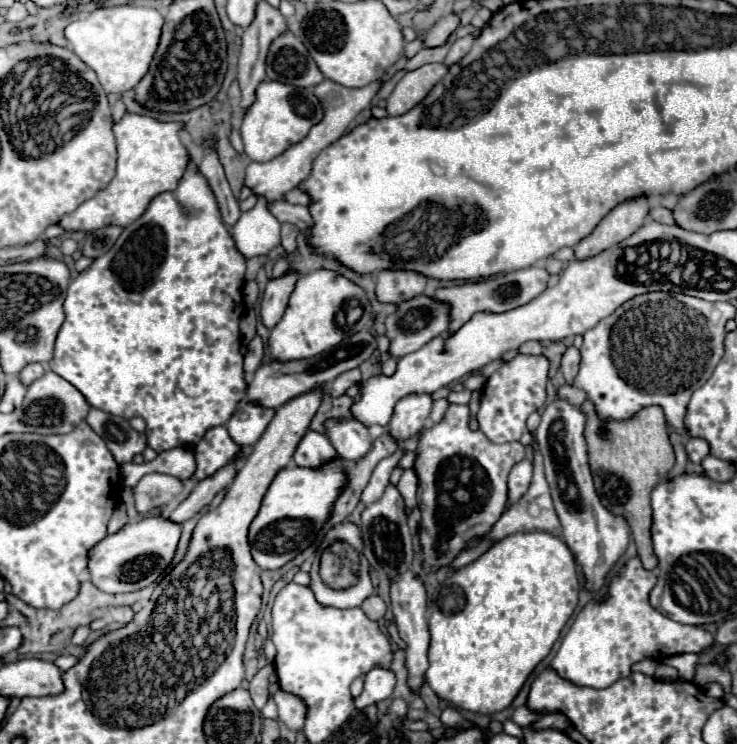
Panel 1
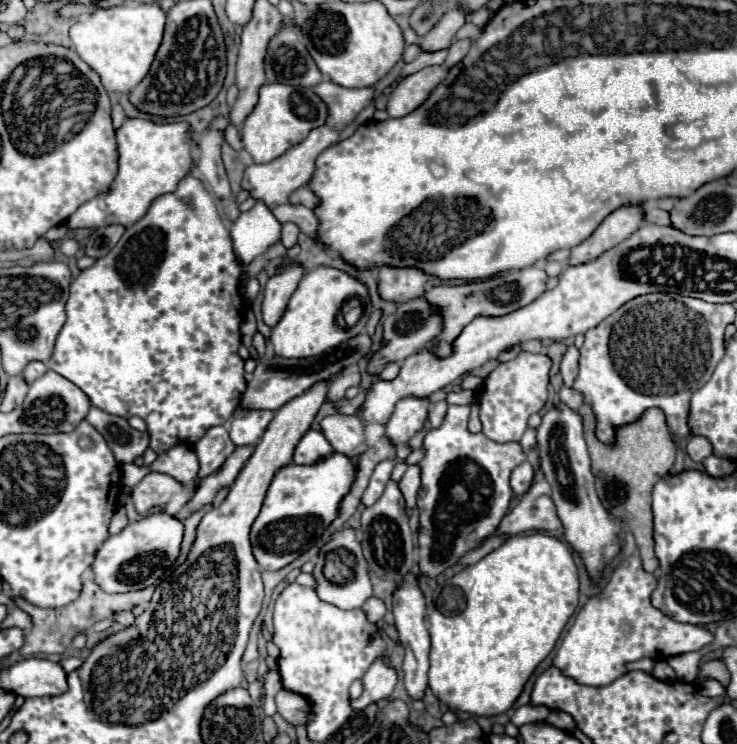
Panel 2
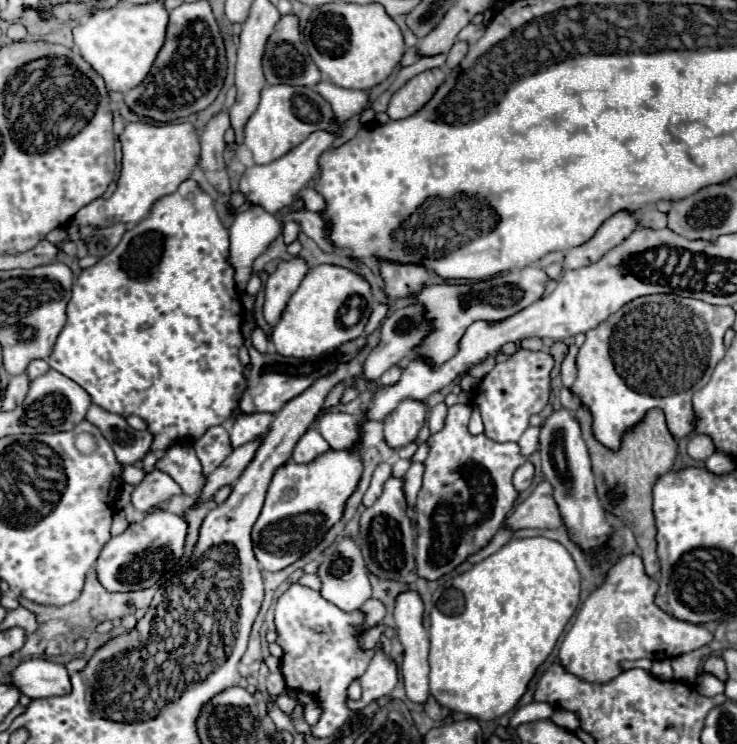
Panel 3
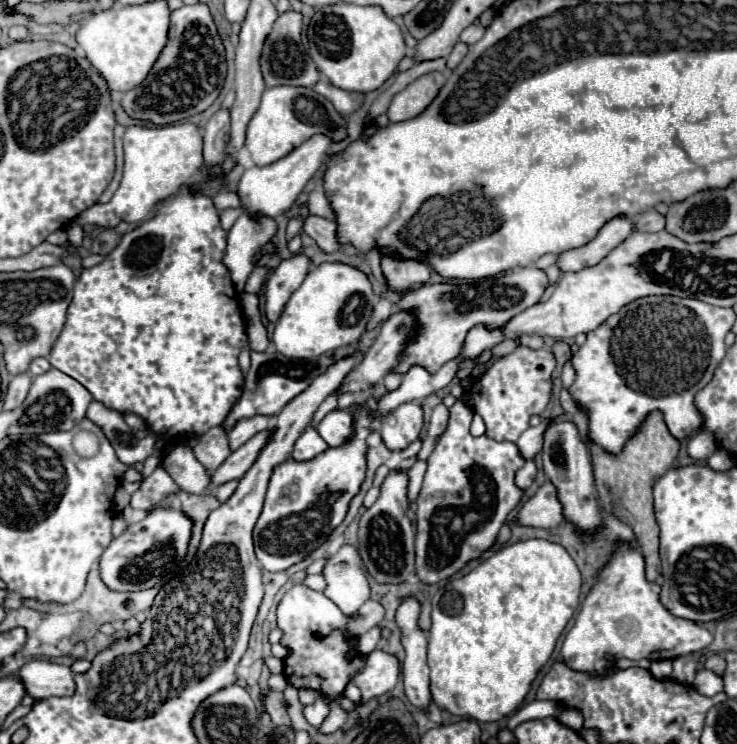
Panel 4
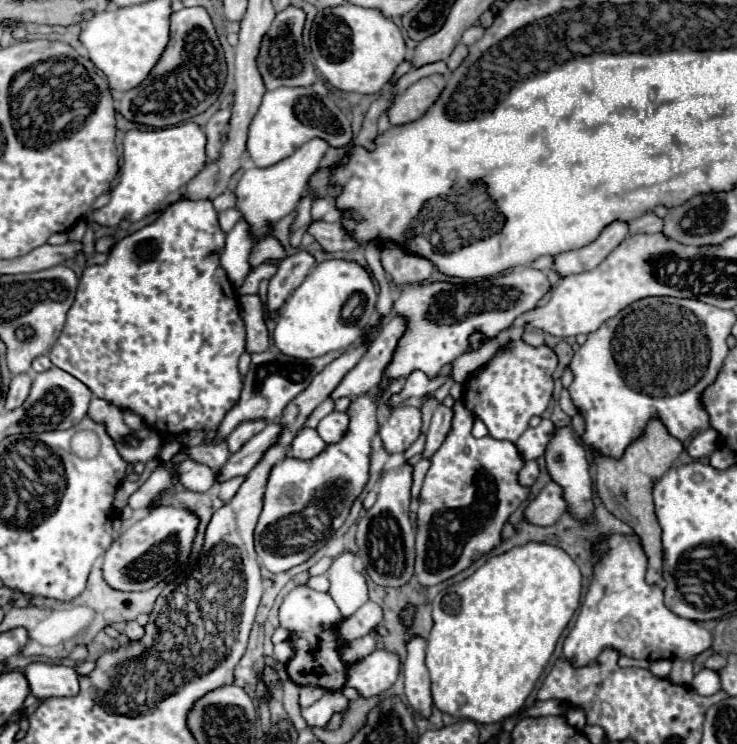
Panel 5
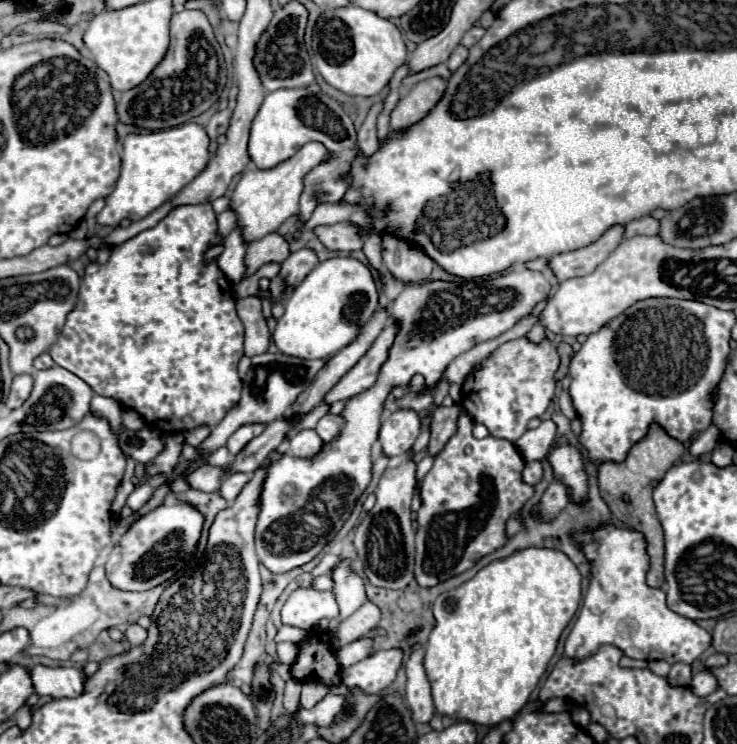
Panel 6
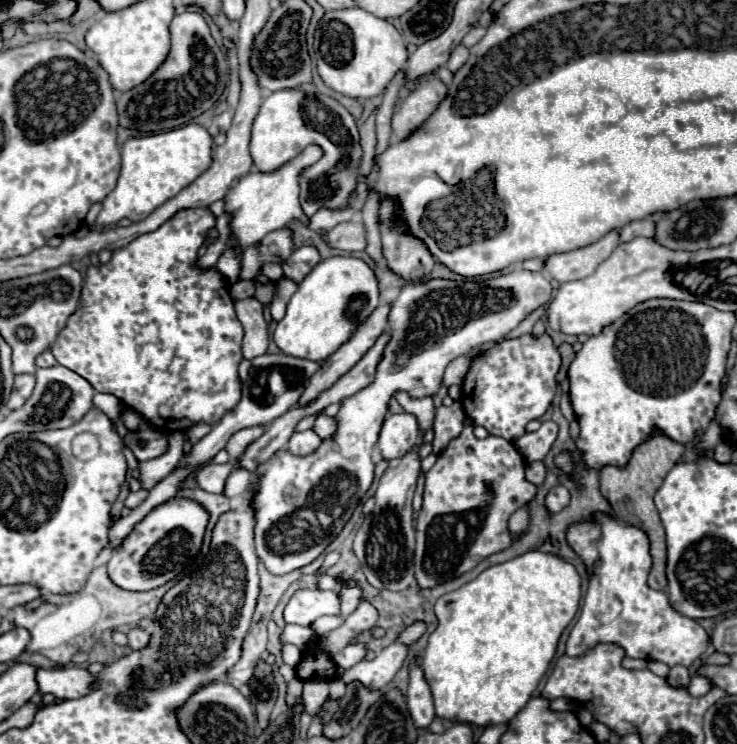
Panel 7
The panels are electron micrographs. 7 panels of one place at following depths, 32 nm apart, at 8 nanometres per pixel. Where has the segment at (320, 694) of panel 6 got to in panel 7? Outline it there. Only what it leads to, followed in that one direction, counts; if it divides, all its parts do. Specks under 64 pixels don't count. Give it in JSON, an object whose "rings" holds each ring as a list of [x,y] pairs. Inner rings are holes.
{"rings":[[[320,679],[320,686],[316,686],[316,680],[308,680],[304,684],[304,704],[306,704],[306,712],[308,714],[318,714],[318,710],[322,708],[329,694],[329,682]]]}

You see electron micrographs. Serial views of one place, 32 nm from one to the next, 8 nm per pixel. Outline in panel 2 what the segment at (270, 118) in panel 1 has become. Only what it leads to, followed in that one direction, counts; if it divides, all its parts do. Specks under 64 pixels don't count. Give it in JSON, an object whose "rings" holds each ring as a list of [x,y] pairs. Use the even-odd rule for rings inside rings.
{"rings":[[[264,84],[254,112],[242,124],[244,148],[252,154],[256,164],[272,162],[294,144],[300,144],[314,128],[328,120],[328,106],[312,88],[292,88],[288,84]]]}

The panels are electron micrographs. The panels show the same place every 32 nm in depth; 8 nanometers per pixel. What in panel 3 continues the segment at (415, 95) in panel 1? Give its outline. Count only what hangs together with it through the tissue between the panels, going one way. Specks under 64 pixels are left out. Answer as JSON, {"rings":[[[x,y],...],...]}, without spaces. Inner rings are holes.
{"rings":[[[428,70],[418,74],[392,96],[386,114],[390,116],[390,120],[402,120],[416,114],[428,104],[428,100],[444,84],[444,80],[446,80],[444,70]]]}

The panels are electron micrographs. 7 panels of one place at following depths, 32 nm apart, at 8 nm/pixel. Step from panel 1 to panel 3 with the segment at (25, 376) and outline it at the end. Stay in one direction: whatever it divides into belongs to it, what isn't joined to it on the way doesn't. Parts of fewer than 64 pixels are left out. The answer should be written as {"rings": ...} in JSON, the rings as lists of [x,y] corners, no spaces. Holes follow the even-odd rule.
{"rings":[[[32,360],[30,366],[28,366],[28,370],[26,370],[26,374],[30,376],[30,380],[34,380],[34,378],[46,374],[48,370],[50,370],[50,366],[48,366],[46,360]]]}

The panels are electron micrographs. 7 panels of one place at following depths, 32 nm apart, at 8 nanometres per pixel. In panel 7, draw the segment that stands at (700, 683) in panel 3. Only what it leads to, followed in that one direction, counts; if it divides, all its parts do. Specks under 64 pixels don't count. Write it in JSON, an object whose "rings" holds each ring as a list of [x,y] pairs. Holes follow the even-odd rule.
{"rings":[[[692,676],[690,684],[688,684],[688,692],[692,696],[704,696],[710,688],[712,688],[712,684],[708,680],[704,680],[702,676]]]}

